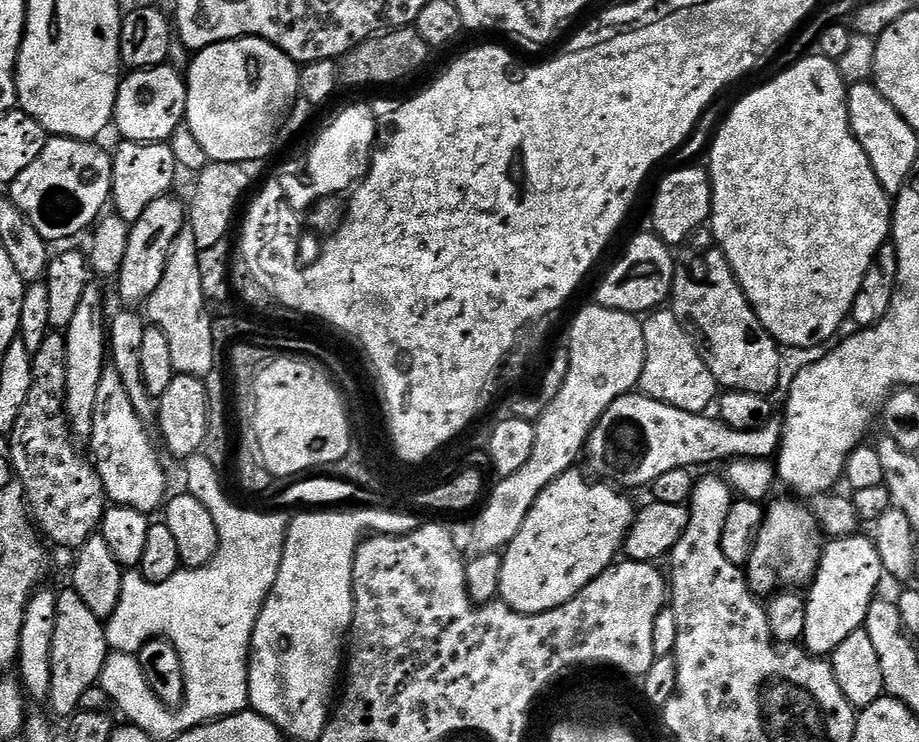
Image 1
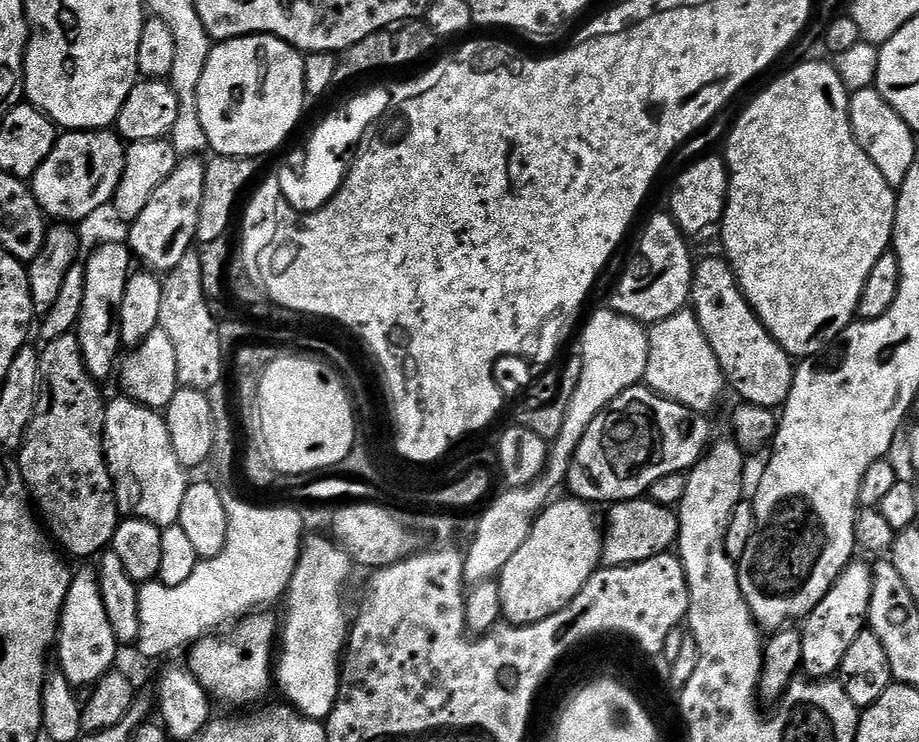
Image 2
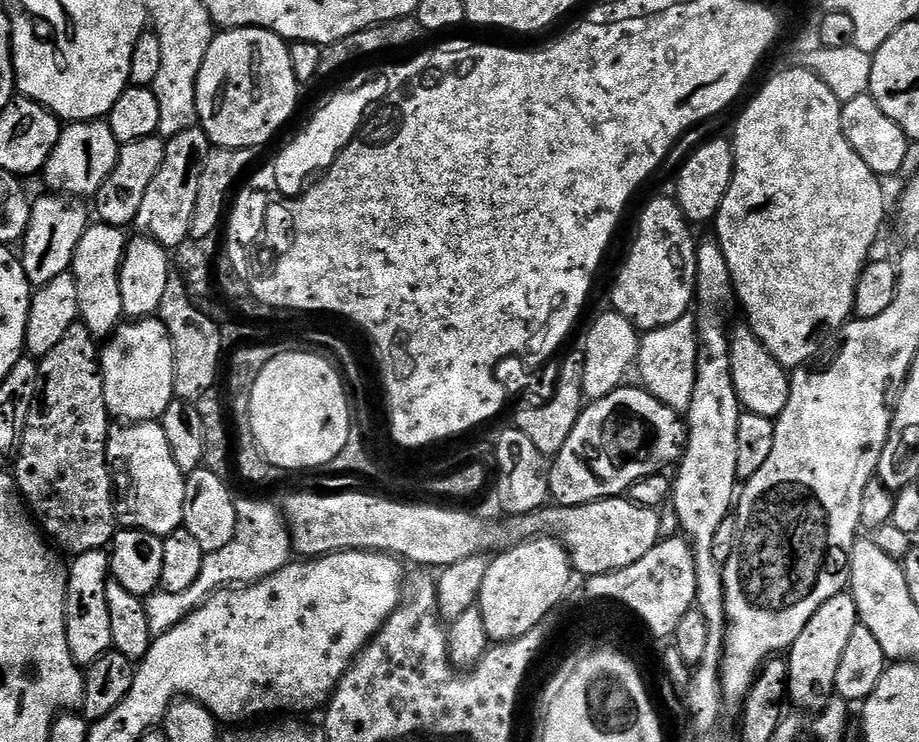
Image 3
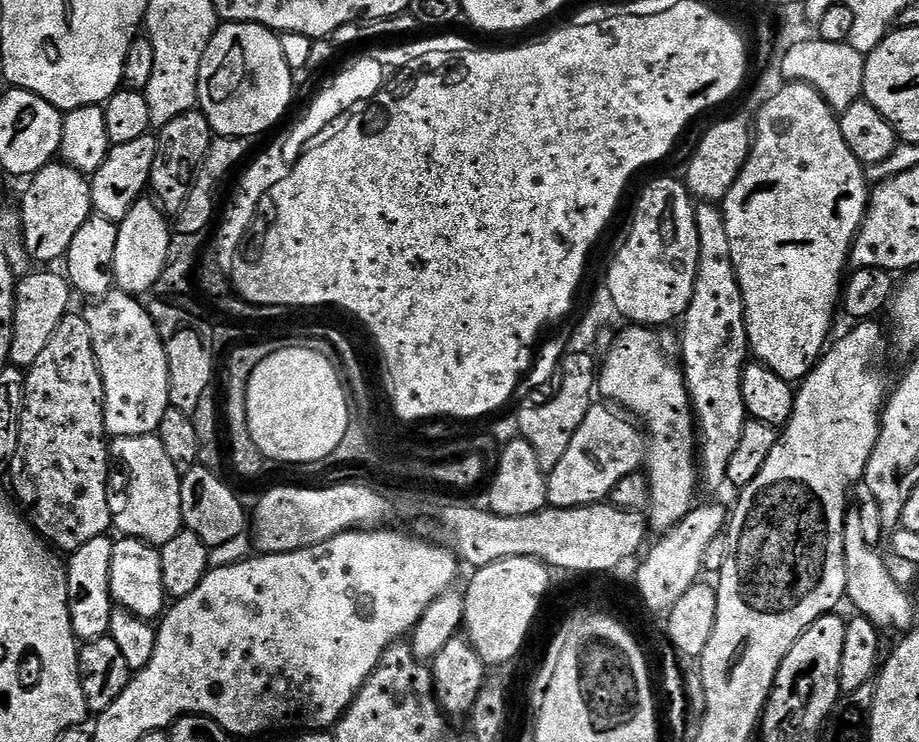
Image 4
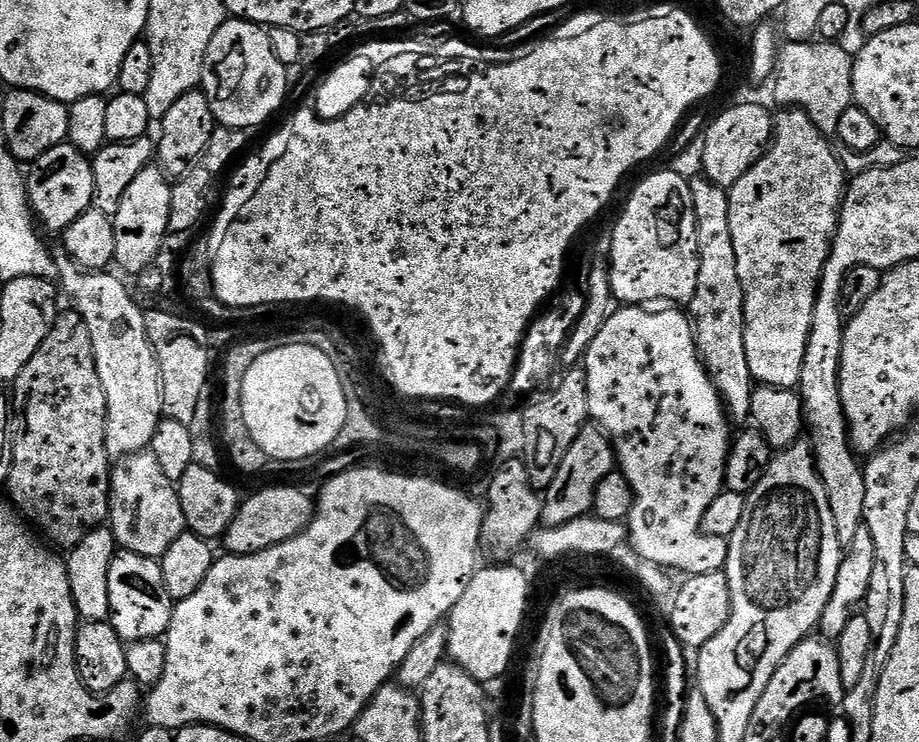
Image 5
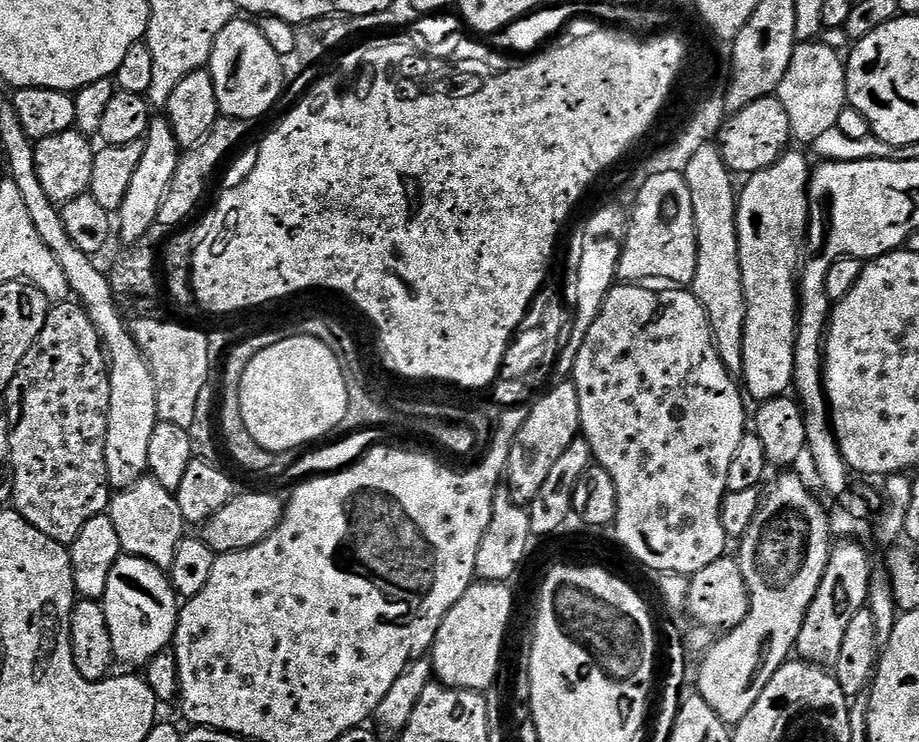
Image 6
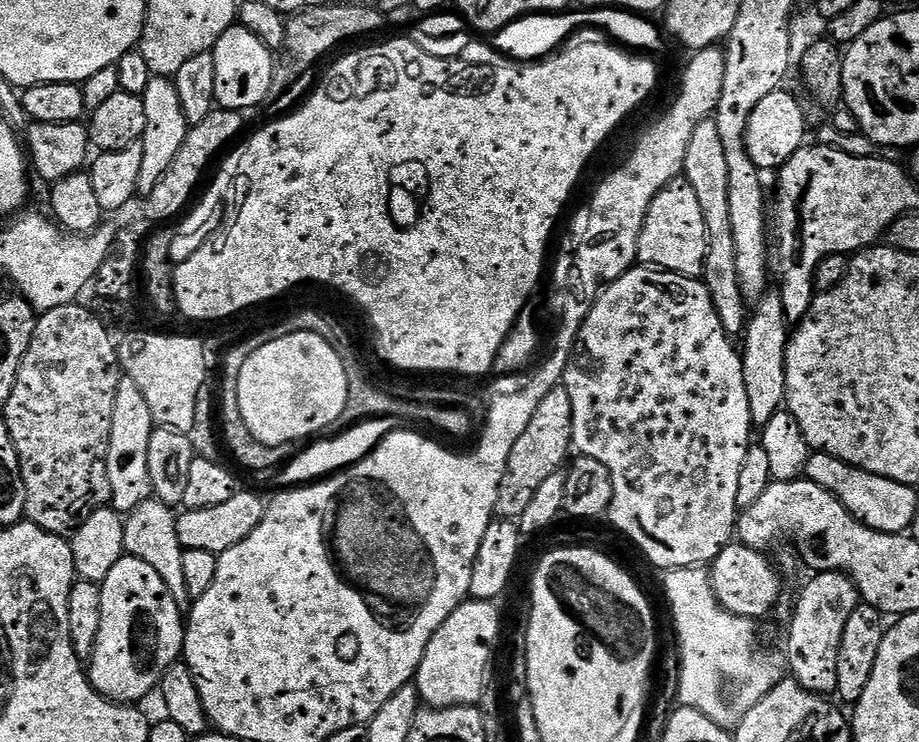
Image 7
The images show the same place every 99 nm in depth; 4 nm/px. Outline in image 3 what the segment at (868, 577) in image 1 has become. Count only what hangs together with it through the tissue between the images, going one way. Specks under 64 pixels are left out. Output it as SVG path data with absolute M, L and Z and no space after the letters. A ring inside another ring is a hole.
M842 591L830 602L818 606L818 614L806 622L806 630L798 634L792 647L786 653L788 662L788 695L787 699L796 703L800 710L822 710L829 700L833 699L838 678L838 662L842 662L842 653L850 633L856 629L856 603L847 591Z

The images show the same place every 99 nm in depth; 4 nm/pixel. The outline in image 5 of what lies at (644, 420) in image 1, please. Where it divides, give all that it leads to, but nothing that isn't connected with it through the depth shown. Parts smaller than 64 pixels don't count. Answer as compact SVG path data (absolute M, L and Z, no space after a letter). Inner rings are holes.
M585 426L574 438L574 446L562 458L562 466L558 466L558 474L554 474L554 482L543 489L540 514L543 523L550 528L557 528L566 522L574 522L578 518L592 512L594 490L598 490L598 482L606 478L606 474L617 471L616 449L599 426Z

